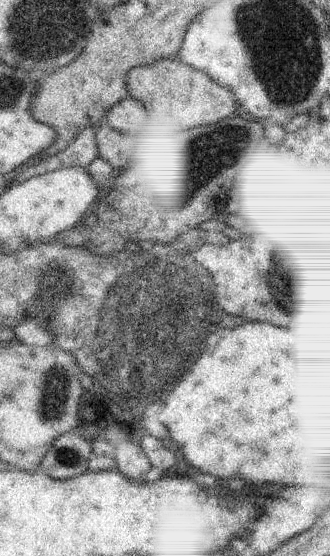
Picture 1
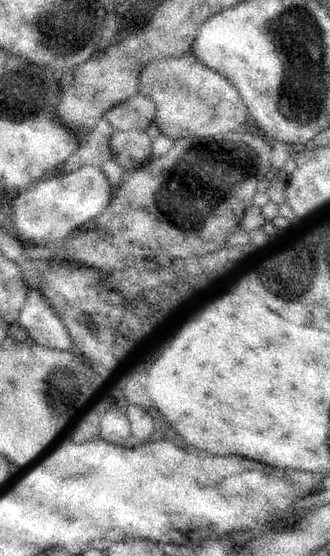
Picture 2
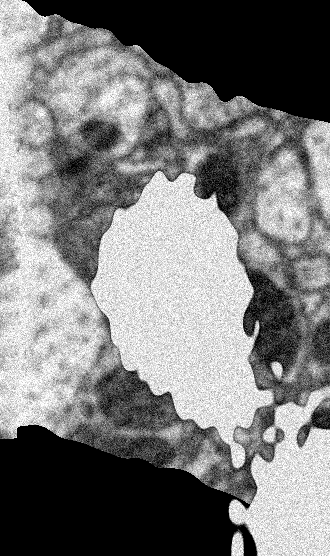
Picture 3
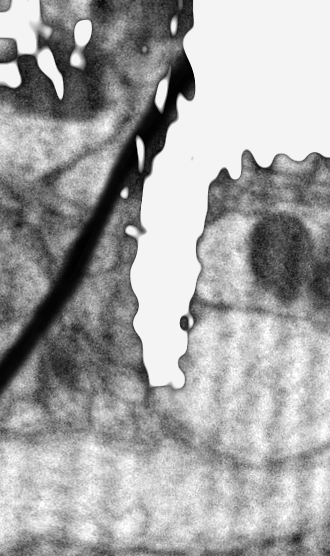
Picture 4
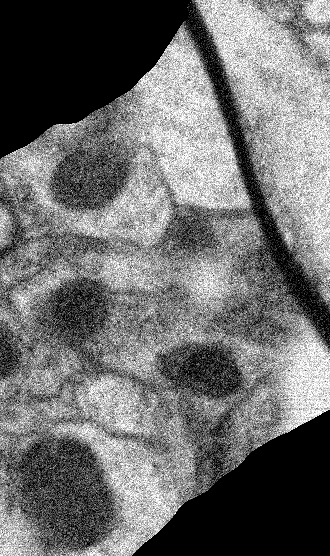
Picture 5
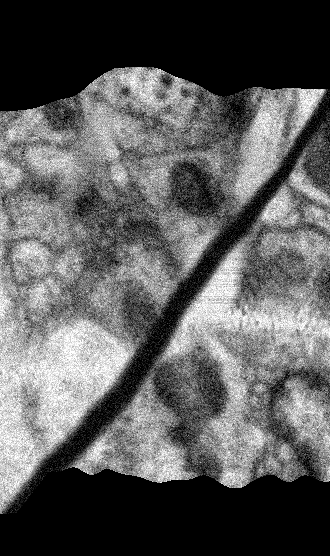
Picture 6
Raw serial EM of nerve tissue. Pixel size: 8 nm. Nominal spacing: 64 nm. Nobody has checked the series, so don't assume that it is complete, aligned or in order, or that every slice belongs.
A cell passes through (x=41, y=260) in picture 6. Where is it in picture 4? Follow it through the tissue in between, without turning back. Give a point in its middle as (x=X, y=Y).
(x=111, y=417)

